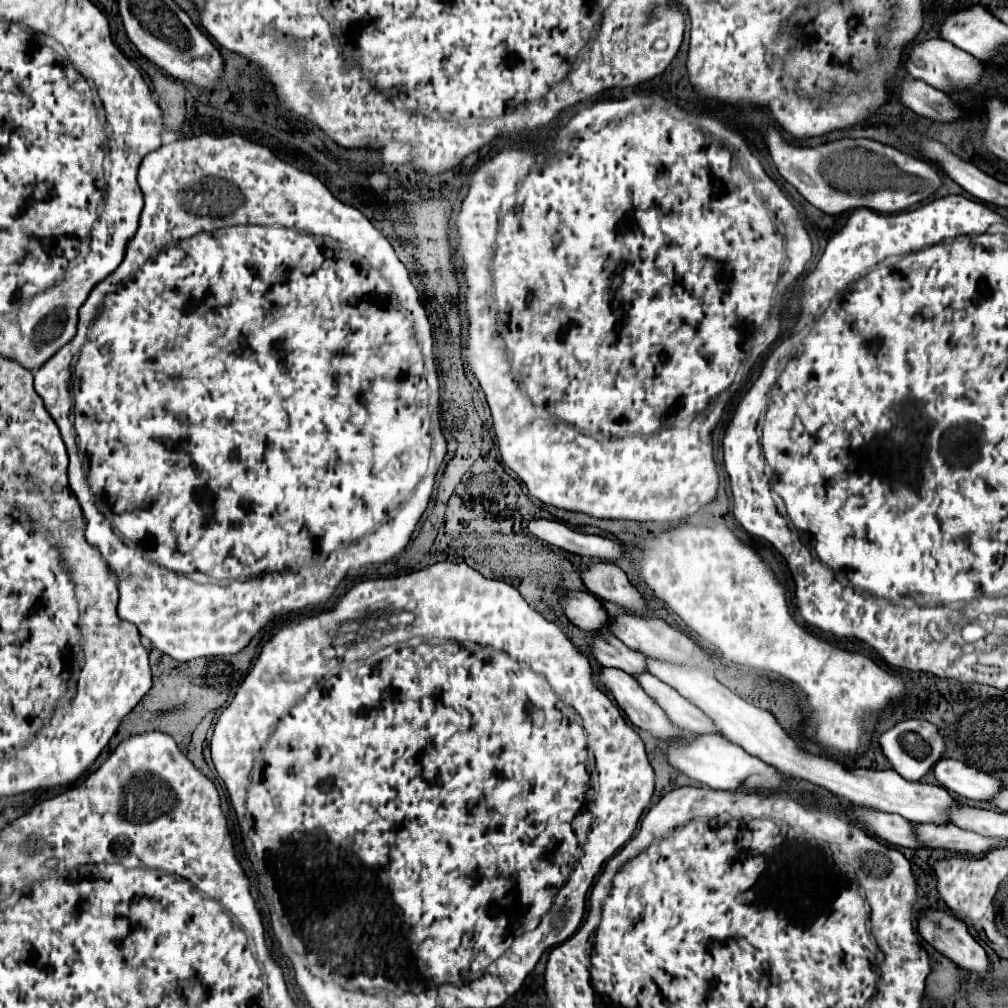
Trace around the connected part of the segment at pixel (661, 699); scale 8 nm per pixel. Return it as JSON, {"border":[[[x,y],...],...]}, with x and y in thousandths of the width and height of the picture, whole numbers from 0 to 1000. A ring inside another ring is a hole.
{"border":[[[636,669],[632,671],[632,677],[636,677],[638,685],[646,688],[646,692],[660,704],[664,714],[682,724],[684,728],[713,728],[707,714],[693,704],[688,696],[678,692],[670,683],[656,677],[654,673],[648,673],[648,669]]]}

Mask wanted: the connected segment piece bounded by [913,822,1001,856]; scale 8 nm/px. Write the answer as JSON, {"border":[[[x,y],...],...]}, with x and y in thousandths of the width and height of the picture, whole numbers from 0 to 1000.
{"border":[[[918,815],[918,817],[906,817],[906,819],[908,819],[908,831],[912,837],[918,837],[922,841],[938,841],[949,847],[973,849],[993,837],[989,831],[973,831],[971,827],[953,823],[945,817]]]}

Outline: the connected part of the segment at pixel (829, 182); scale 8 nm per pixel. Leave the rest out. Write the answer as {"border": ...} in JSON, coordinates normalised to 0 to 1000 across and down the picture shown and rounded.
{"border":[[[763,123],[761,145],[773,173],[787,183],[793,192],[809,206],[820,212],[862,206],[874,212],[888,212],[926,194],[934,187],[934,175],[928,163],[898,153],[886,145],[868,139],[836,137],[813,147],[793,147],[781,143],[773,129]]]}

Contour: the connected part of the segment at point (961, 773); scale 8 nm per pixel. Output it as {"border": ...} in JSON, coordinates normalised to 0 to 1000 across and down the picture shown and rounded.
{"border":[[[934,752],[934,756],[926,760],[926,768],[936,782],[963,794],[981,794],[995,782],[989,772],[973,768],[971,764],[943,752]]]}

